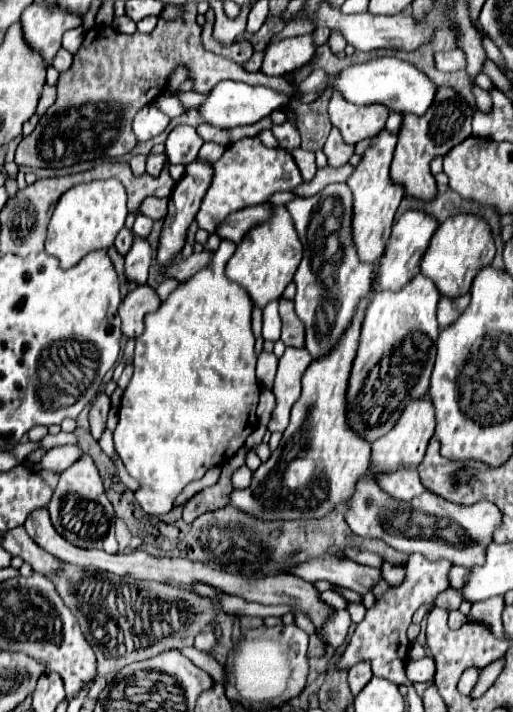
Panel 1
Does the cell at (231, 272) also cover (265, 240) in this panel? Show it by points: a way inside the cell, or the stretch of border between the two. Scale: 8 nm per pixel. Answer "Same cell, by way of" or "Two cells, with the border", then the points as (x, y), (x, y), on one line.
Same cell, by way of (248, 255)

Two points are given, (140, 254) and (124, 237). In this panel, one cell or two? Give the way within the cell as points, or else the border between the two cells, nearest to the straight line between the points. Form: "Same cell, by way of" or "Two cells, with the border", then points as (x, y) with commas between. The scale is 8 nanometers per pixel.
Two cells, with the border (125, 257), (128, 255), (128, 252), (130, 252), (130, 250), (132, 249), (132, 244), (135, 237)

